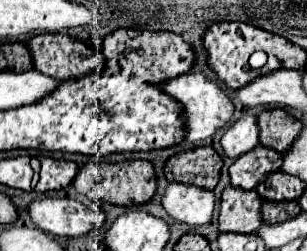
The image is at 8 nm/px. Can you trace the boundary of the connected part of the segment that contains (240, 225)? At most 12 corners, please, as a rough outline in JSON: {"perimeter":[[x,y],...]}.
{"perimeter":[[225,187],[219,231],[253,233],[261,225],[261,197]]}

